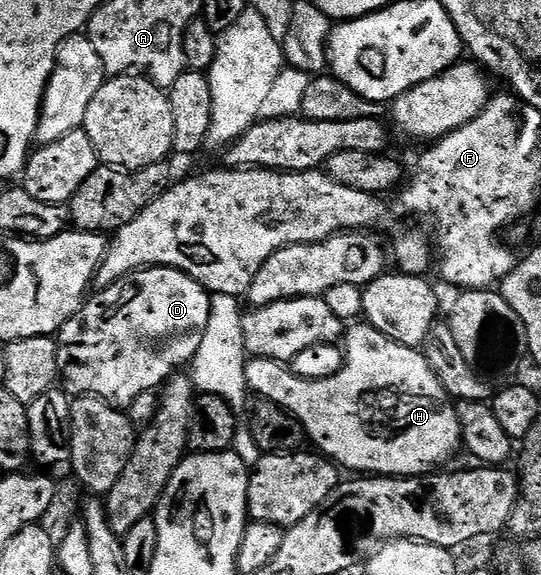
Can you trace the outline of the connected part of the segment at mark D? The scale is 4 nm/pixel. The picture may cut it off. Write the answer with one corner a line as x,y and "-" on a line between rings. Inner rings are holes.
141,268
95,294
96,297
85,299
83,308
60,328
56,340
59,379
73,397
96,396
124,410
138,394
156,392
177,370
183,369
183,364
185,367
191,362
198,346
202,346
202,334
206,334
212,296
207,288
177,268

